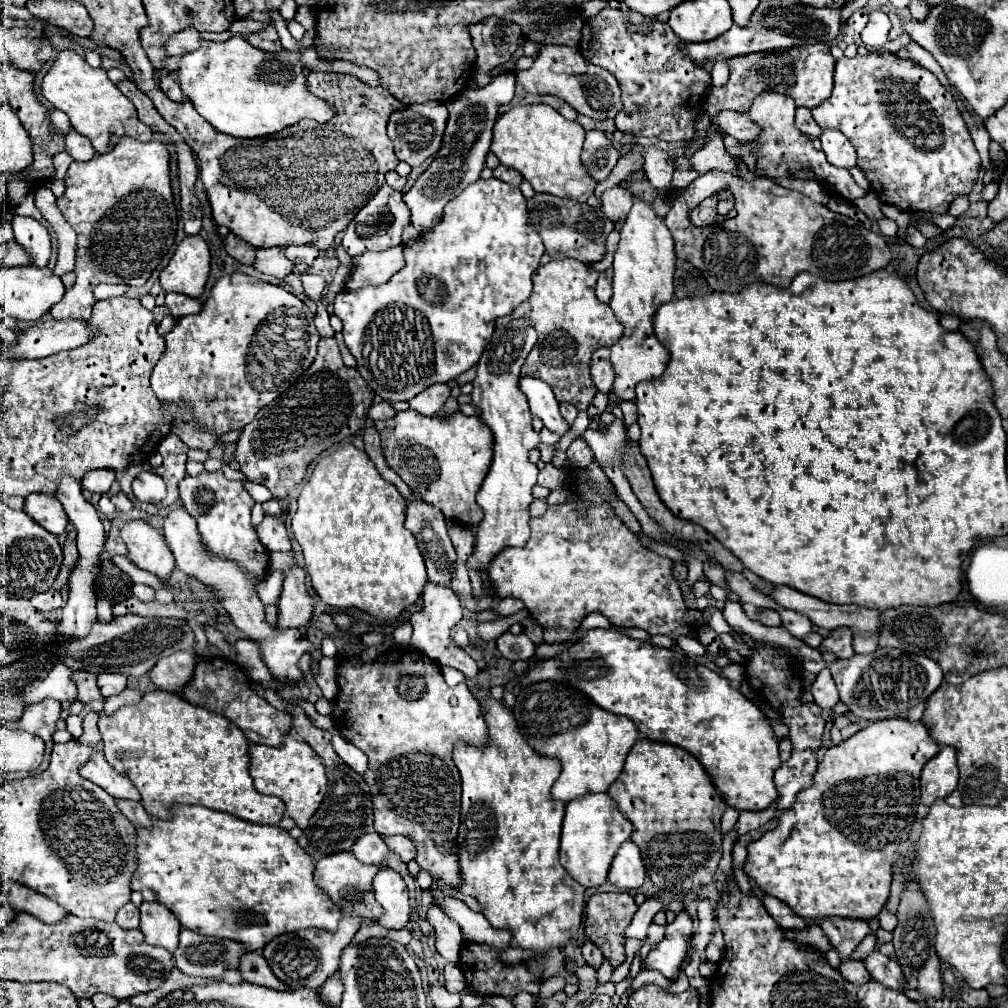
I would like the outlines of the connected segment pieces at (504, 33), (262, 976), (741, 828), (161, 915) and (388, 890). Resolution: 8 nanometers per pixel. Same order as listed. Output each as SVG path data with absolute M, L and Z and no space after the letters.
M492 16L480 24L470 26L470 34L478 52L476 66L480 70L480 74L474 78L474 84L484 88L488 82L492 82L492 70L512 60L518 40L522 38L522 30L514 22Z
M246 952L246 954L242 954L238 972L250 984L258 984L258 986L274 988L274 990L286 990L286 986L280 984L280 980L276 980L276 976L272 974L268 962L264 960L264 956L260 952L250 952L250 954Z
M774 804L770 808L766 808L766 810L762 810L762 812L740 812L740 818L738 818L736 828L734 828L736 834L742 836L742 834L766 824L772 818L772 812L776 812Z
M142 902L140 906L140 930L148 944L162 946L168 952L178 948L180 922L176 916L158 902Z
M382 868L374 878L374 894L378 904L384 908L384 916L378 920L380 926L394 930L404 928L410 914L408 888L404 878L392 868Z

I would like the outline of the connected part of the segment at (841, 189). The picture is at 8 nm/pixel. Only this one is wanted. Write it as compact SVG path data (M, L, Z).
M764 92L760 96L756 96L752 108L750 108L750 116L752 120L756 120L756 124L762 126L762 134L758 140L754 142L746 142L746 146L752 150L754 144L760 144L758 154L758 164L756 164L756 176L768 176L768 178L804 178L804 180L816 180L820 184L828 182L842 198L854 200L854 198L862 198L866 196L866 190L862 190L854 178L850 176L848 170L844 168L836 168L832 164L828 164L826 156L822 152L816 152L810 138L806 134L802 134L796 126L794 126L794 110L796 104L790 96L784 94L774 94L774 92Z

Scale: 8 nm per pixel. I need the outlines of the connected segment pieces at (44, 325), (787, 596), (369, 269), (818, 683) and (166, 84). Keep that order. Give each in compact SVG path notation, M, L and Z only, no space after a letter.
M48 320L48 322L38 322L36 326L28 328L26 332L22 332L18 336L16 344L2 344L6 346L14 358L44 358L44 356L52 356L60 350L72 350L78 348L82 344L88 344L94 336L92 336L92 328L88 324L88 320Z
M776 586L774 592L772 592L772 598L784 606L784 608L790 608L794 612L800 612L800 614L806 614L812 624L816 624L818 628L826 628L826 630L834 630L838 626L846 626L854 632L854 652L856 654L872 654L876 648L878 648L878 636L880 636L880 610L870 610L870 608L862 608L862 606L840 606L840 604L830 604L830 602L822 602L814 596L808 596L808 594L802 594L798 590L792 590L788 586Z
M396 246L384 252L366 252L356 258L356 264L346 280L348 290L384 284L388 282L398 270L404 268L404 246Z
M828 668L822 670L822 672L816 676L810 692L812 692L812 696L814 696L814 702L816 702L820 708L834 708L834 706L838 704L838 700L840 700L840 698L838 698L836 684L834 684Z
M164 74L164 76L160 78L160 88L162 88L162 92L164 92L168 98L172 98L172 100L176 100L176 102L182 102L182 100L184 100L184 94L182 94L182 90L180 90L180 84L178 84L172 76Z

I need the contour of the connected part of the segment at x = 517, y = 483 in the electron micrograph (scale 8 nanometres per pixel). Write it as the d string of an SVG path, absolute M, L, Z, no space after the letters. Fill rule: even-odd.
M526 318L512 320L508 326L500 326L500 344L490 344L480 362L478 362L478 376L472 382L472 404L482 408L482 422L494 432L494 460L492 468L476 494L476 502L484 510L484 518L476 530L476 544L474 552L466 562L466 568L474 568L478 572L488 570L490 562L496 558L498 552L510 546L522 548L530 538L530 504L534 500L532 488L536 484L538 468L530 462L530 450L540 448L541 459L551 462L555 445L542 443L538 432L532 428L532 414L526 402L526 396L518 388L520 368L536 344L536 330Z

